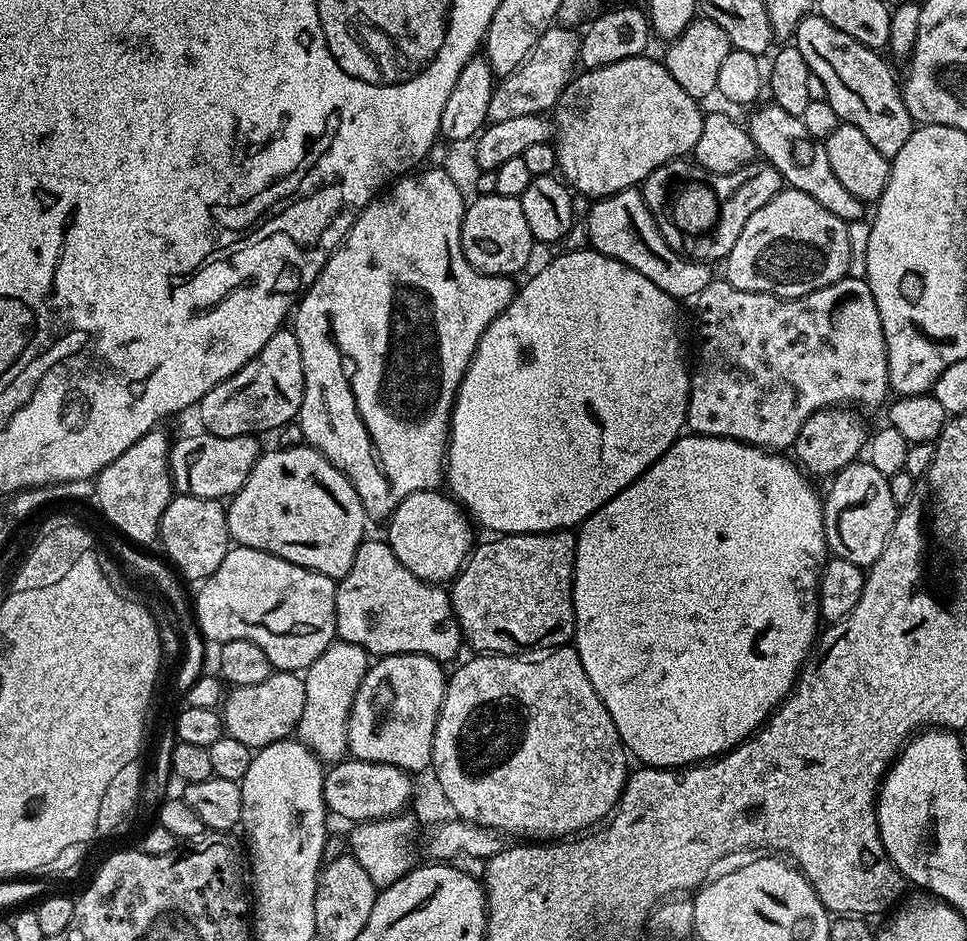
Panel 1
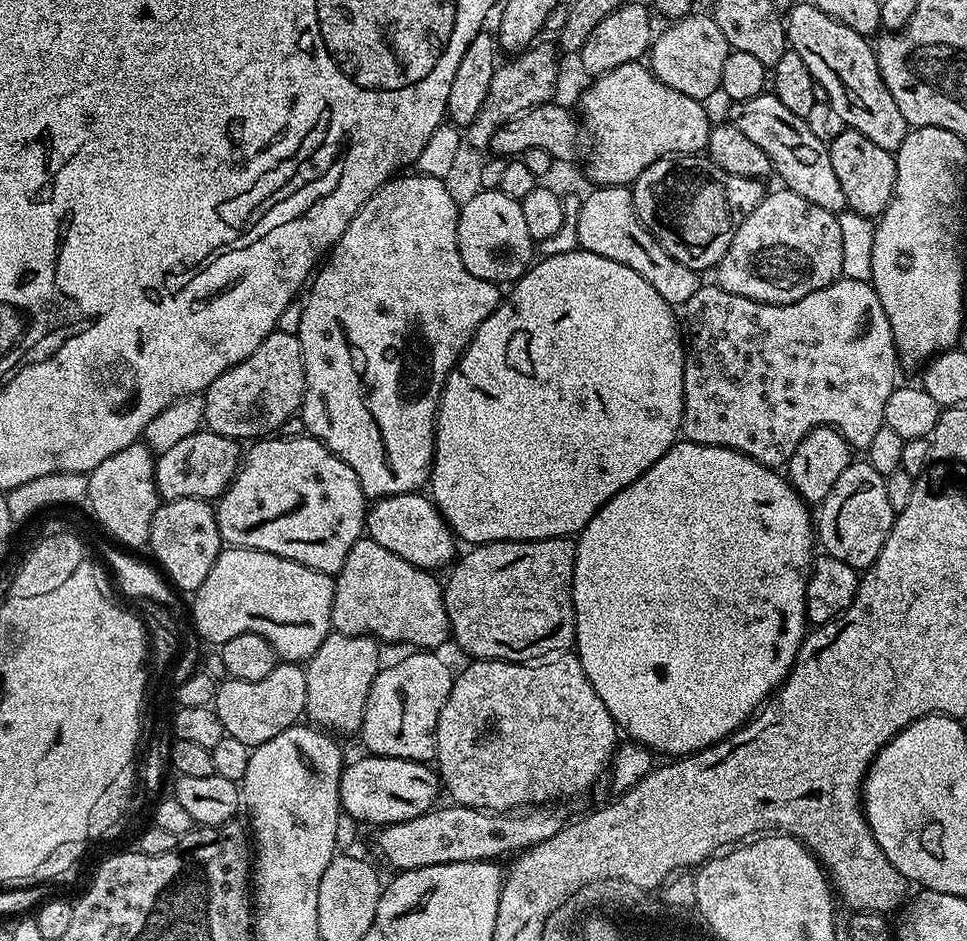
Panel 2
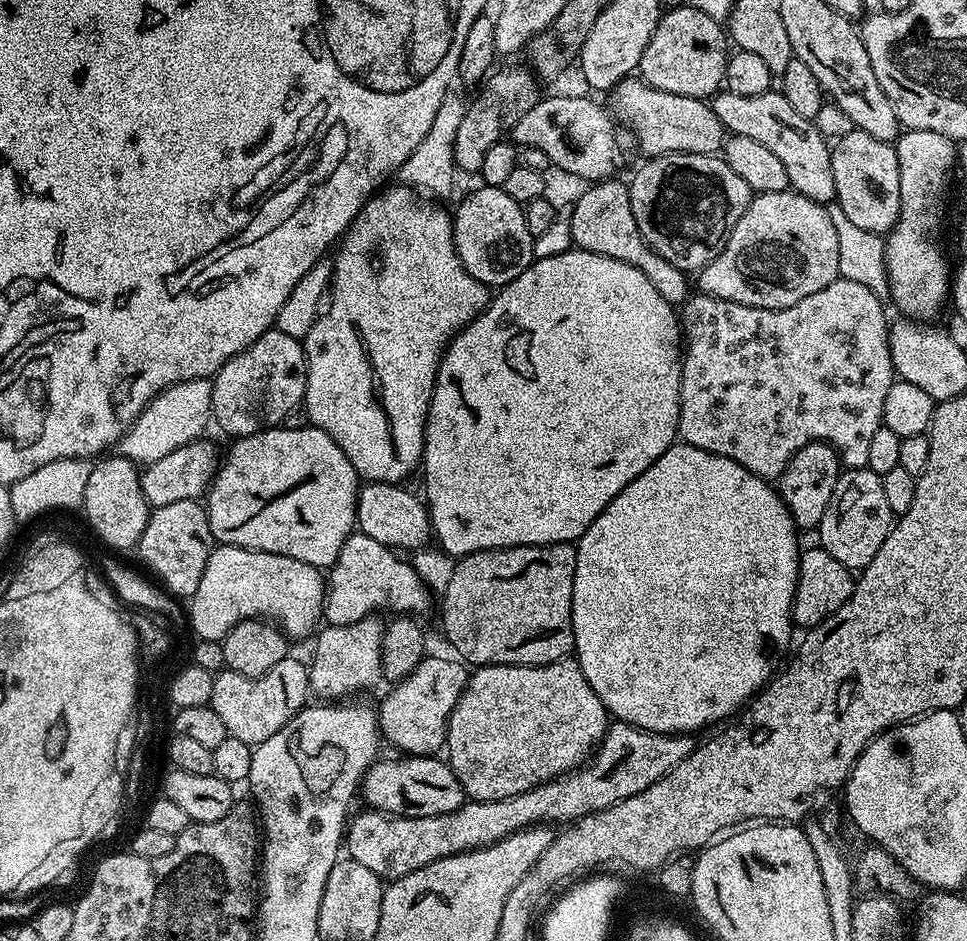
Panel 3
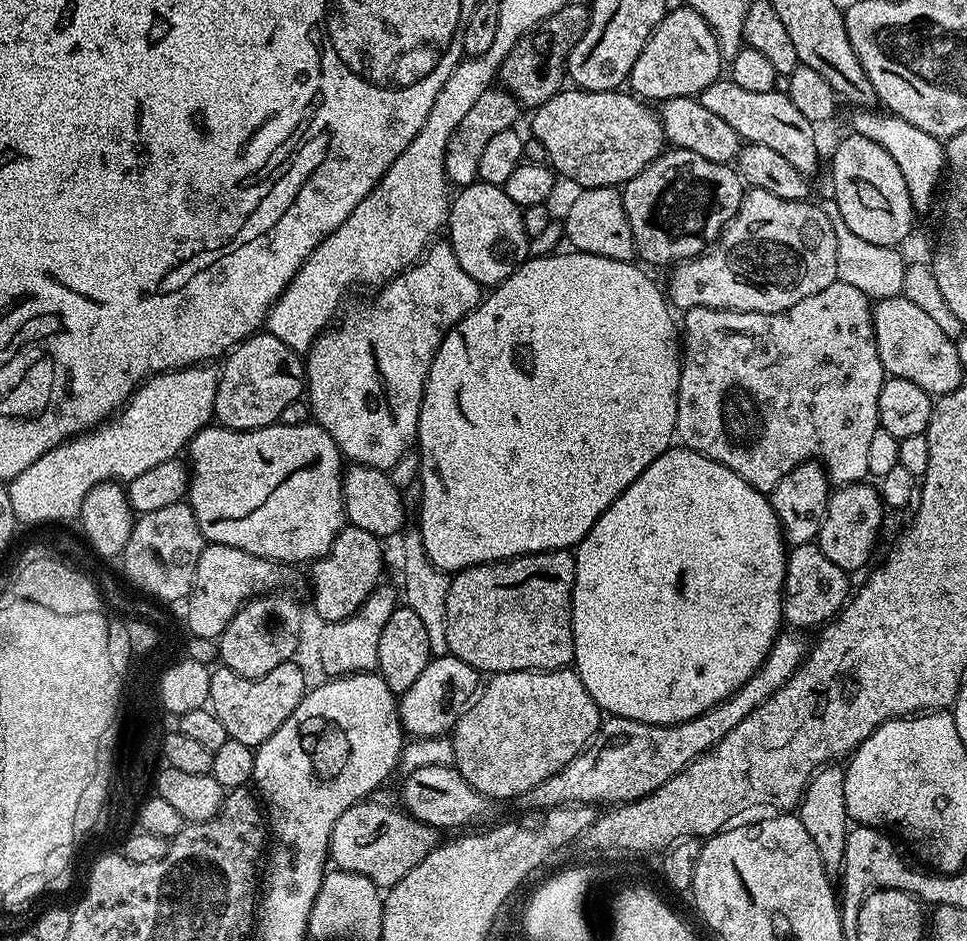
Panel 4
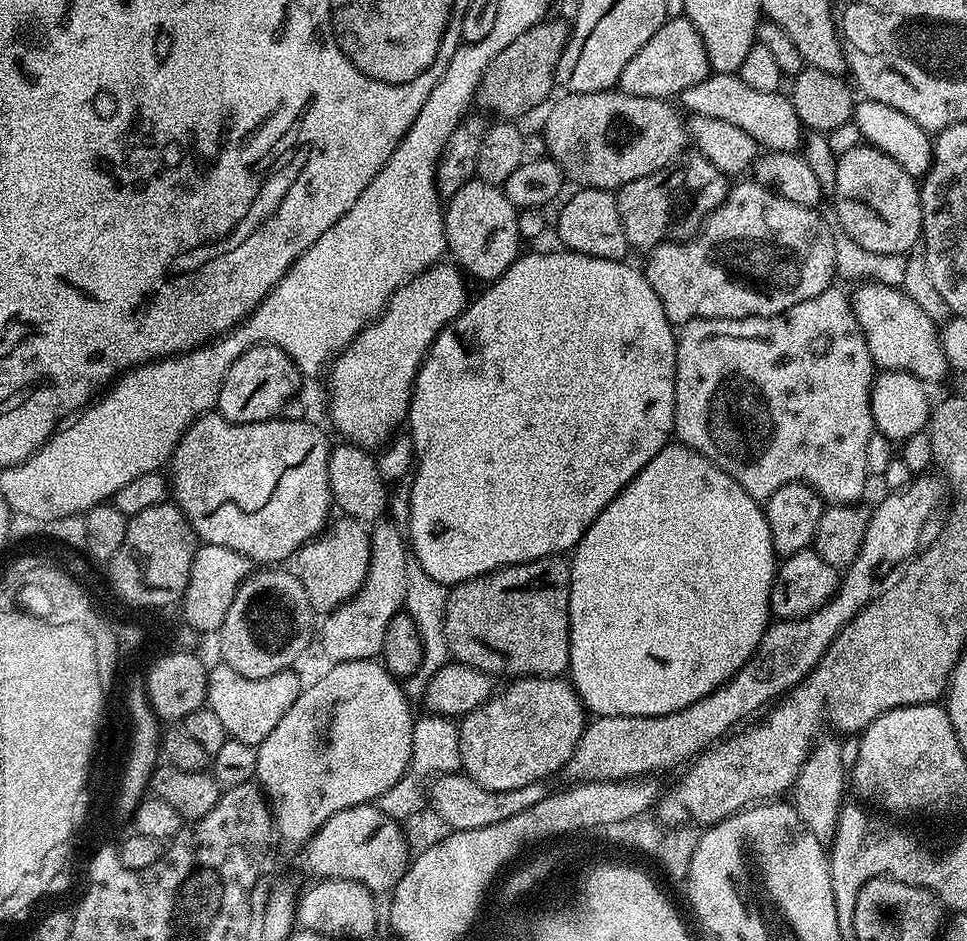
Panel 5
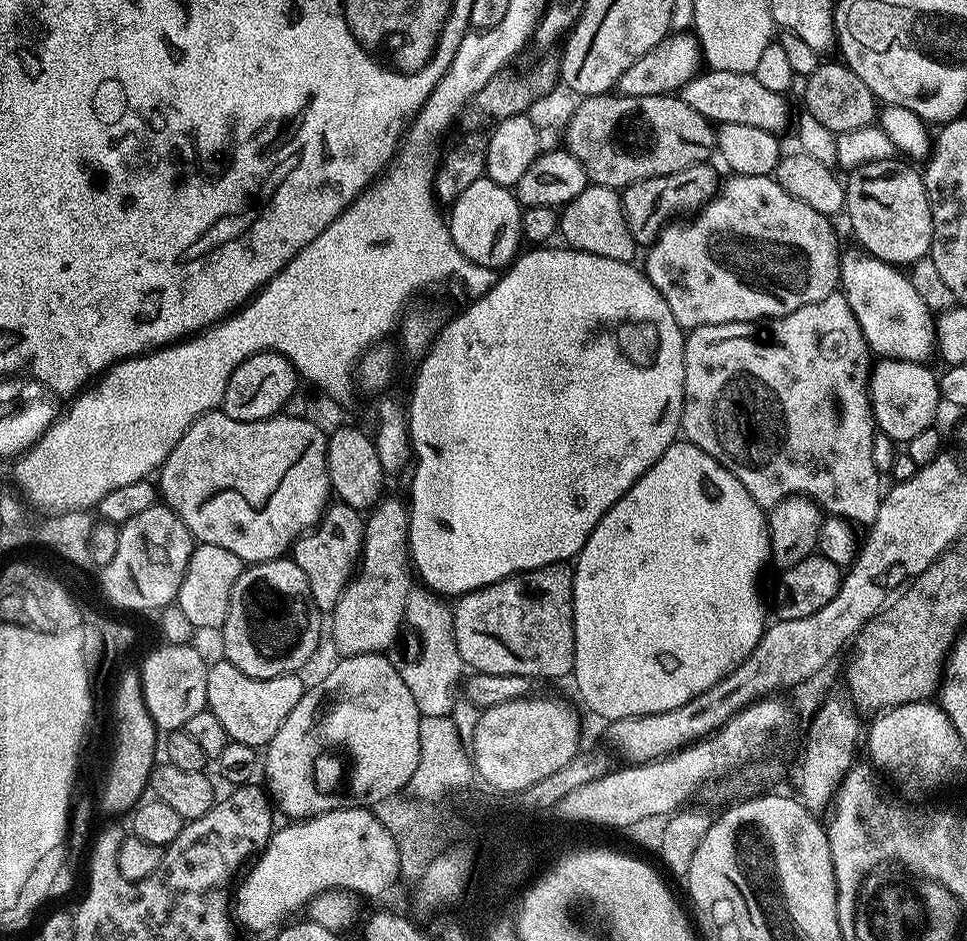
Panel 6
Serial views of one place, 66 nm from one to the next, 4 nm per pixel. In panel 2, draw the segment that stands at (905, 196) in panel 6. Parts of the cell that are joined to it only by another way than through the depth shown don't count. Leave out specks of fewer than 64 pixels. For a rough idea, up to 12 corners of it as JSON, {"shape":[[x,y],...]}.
{"shape":[[840,130],[830,166],[848,208],[879,218],[894,194],[895,155]]}

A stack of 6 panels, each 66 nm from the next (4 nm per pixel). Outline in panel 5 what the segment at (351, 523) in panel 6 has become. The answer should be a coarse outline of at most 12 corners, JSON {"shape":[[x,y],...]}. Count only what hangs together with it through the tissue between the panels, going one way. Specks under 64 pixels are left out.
{"shape":[[343,514],[303,544],[294,571],[313,613],[356,596],[365,521]]}

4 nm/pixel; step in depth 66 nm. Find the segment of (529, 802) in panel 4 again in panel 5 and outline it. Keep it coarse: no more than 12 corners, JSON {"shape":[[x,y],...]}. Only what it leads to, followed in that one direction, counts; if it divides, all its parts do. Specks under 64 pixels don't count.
{"shape":[[917,475],[871,509],[836,593],[769,623],[742,670],[674,714],[589,719],[569,781],[652,778],[818,666],[907,565],[944,500]]}

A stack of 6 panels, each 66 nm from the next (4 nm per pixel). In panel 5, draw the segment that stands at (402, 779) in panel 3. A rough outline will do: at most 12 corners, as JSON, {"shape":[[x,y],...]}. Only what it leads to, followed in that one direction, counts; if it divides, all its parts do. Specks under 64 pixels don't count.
{"shape":[[459,771],[427,785],[452,830],[506,822],[542,802],[543,780],[490,790]]}

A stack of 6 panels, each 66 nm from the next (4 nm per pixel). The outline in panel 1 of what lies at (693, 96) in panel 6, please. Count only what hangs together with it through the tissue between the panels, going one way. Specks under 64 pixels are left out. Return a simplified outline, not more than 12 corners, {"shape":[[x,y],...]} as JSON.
{"shape":[[777,104],[746,120],[757,153],[789,188],[846,222],[865,201],[838,182],[823,143]]}

